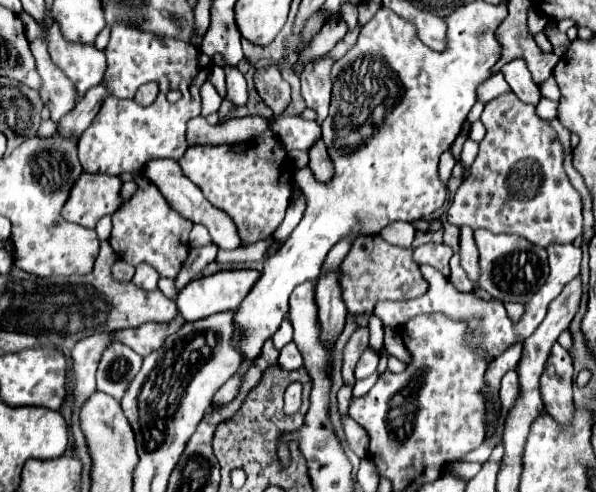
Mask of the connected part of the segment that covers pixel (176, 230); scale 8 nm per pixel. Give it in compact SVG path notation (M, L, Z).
M144 169L134 173L134 181L138 189L132 195L132 199L124 203L124 207L118 213L112 215L114 229L108 241L116 253L128 255L128 265L138 267L140 263L148 263L160 273L160 277L176 277L188 257L188 235L194 223L184 219L166 203L158 187L146 177Z

